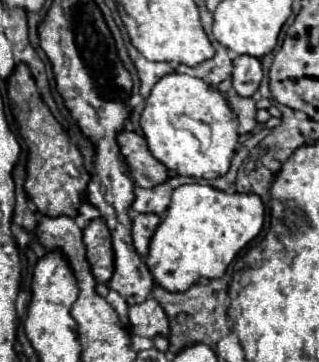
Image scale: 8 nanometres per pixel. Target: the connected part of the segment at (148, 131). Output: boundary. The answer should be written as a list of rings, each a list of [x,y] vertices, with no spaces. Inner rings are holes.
[[[168,74],[156,82],[152,88],[144,112],[140,116],[140,126],[152,156],[162,162],[170,174],[178,176],[194,176],[194,178],[212,178],[224,176],[230,168],[232,154],[238,142],[238,118],[230,110],[226,98],[206,84],[200,78],[188,74]],[[188,116],[196,122],[202,122],[210,128],[210,142],[208,146],[202,144],[192,132],[178,128],[178,120]]]

